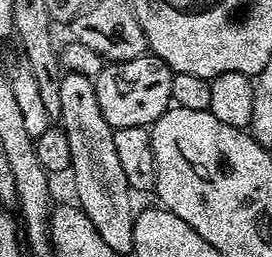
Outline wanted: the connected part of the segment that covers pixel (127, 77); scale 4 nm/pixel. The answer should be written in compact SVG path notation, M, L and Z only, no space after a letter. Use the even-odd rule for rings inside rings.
M152 55L106 64L95 78L103 119L107 119L107 123L114 129L140 125L152 126L153 122L158 121L171 108L173 75L173 70L165 62Z

